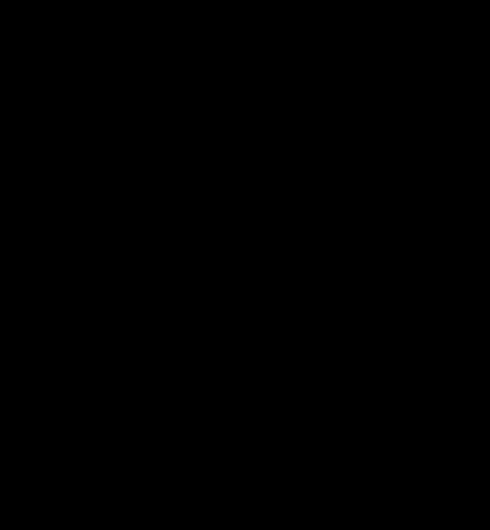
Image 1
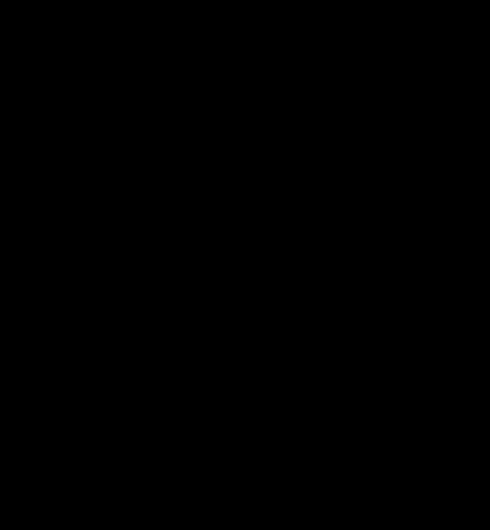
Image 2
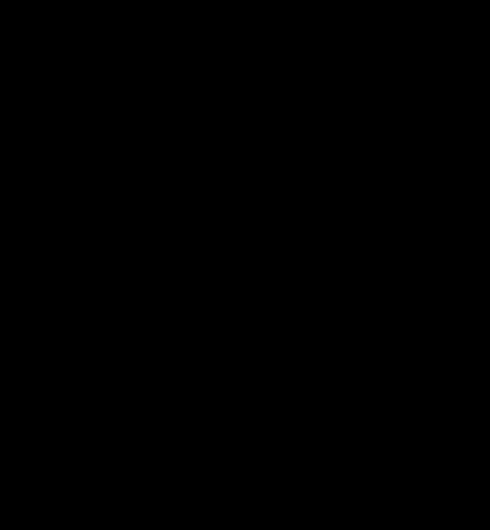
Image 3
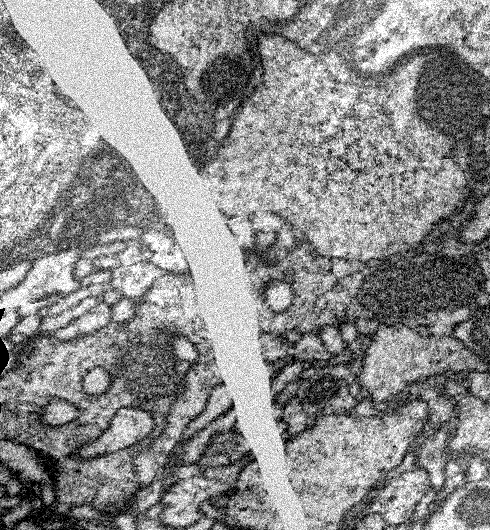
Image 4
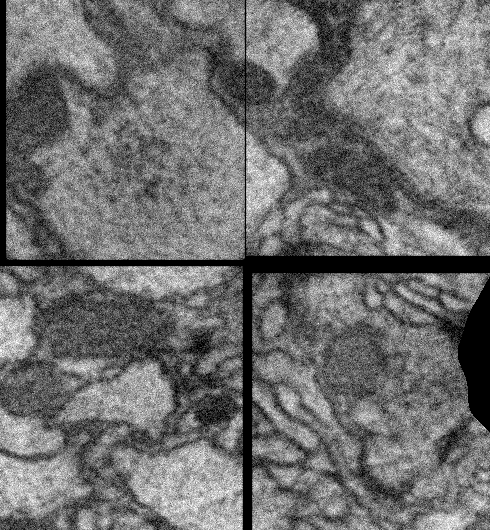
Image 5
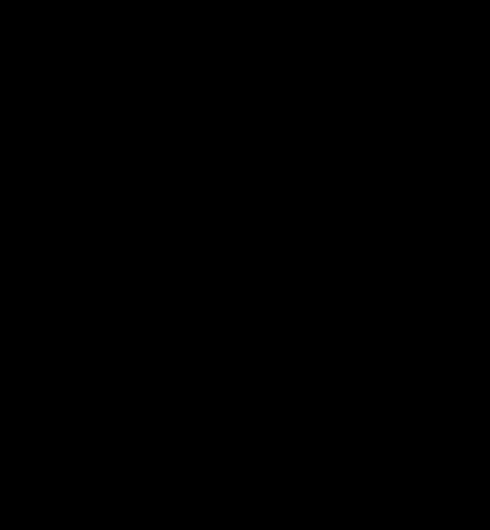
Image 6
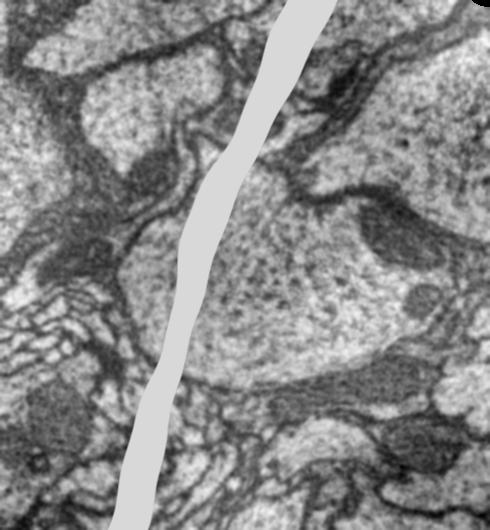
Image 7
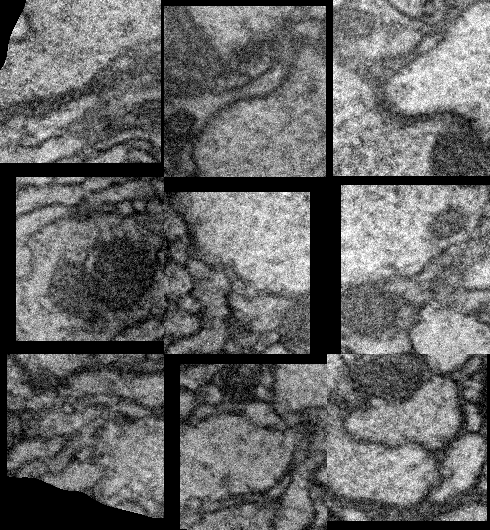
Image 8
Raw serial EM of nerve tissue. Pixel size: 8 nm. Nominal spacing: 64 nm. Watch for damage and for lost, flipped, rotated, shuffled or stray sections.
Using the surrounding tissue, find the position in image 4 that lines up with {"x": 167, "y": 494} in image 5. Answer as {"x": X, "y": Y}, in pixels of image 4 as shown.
{"x": 365, "y": 463}

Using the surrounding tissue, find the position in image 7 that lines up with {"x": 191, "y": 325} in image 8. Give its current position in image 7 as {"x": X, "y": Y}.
{"x": 205, "y": 457}

